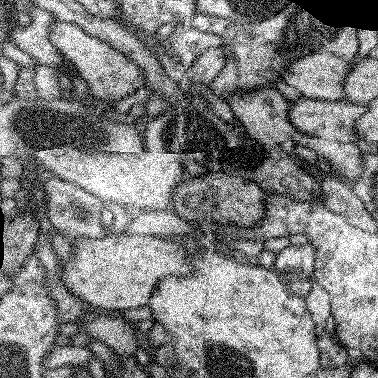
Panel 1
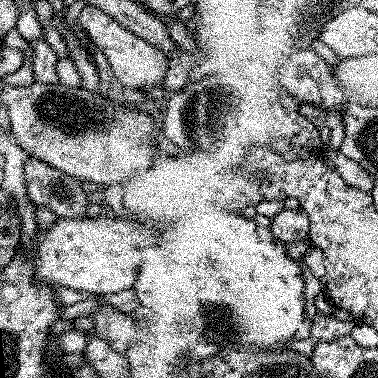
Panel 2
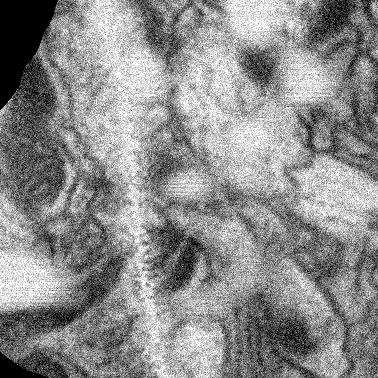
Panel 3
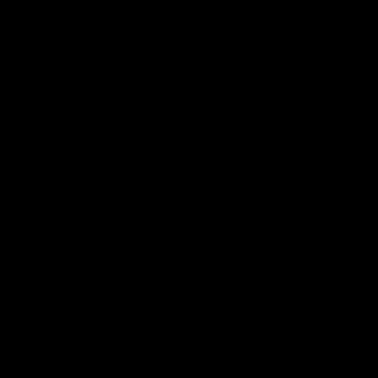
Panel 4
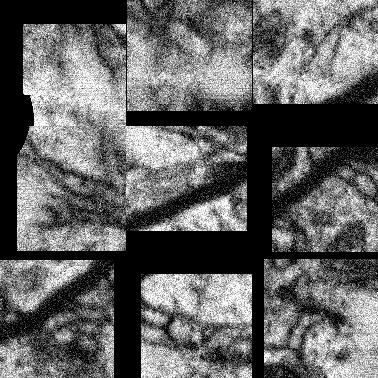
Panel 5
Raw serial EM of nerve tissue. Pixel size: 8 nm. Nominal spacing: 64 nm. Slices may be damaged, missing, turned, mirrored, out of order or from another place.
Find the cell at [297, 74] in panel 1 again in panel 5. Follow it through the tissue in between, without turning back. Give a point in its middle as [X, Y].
[356, 52]

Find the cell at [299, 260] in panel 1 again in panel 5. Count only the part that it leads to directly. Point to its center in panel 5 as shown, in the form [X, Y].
[283, 239]

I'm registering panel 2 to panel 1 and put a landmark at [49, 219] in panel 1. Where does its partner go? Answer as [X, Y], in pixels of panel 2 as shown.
[35, 205]

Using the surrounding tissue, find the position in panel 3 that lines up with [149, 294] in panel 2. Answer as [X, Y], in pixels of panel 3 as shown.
[296, 135]

